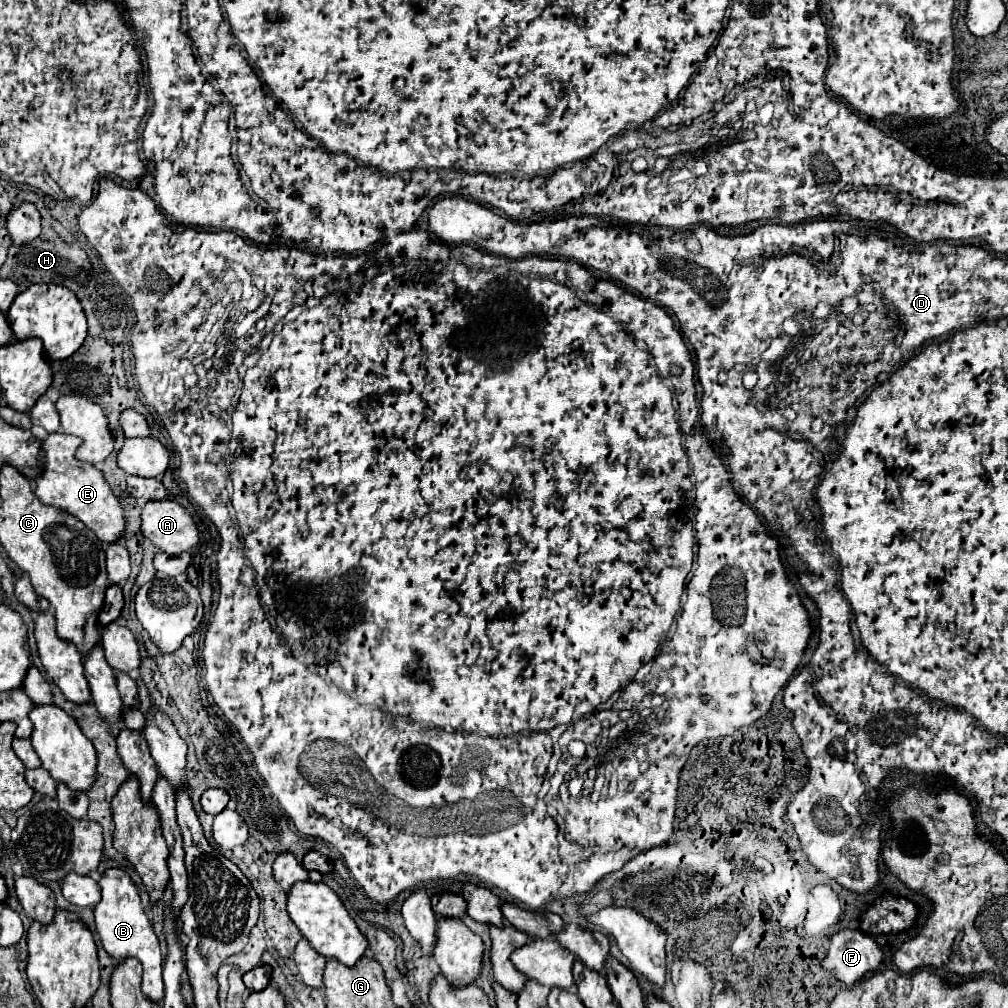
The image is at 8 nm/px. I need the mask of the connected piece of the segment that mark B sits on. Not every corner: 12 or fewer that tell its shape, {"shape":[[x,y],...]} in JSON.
{"shape":[[107,868],[95,906],[107,954],[143,964],[143,994],[161,1002],[163,956],[139,890]]}

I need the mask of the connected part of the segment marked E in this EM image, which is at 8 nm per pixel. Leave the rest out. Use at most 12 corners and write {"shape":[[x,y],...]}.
{"shape":[[51,432],[35,496],[77,516],[103,542],[125,516],[79,438]]}

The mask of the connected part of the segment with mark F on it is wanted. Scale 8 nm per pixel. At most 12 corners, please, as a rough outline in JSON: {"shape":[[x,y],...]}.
{"shape":[[841,930],[821,964],[853,986],[877,972],[883,948],[869,934]]}

